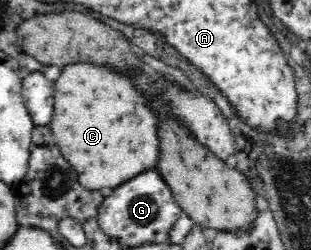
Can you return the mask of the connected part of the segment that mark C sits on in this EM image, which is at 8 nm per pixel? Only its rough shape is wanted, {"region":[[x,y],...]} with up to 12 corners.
{"region":[[67,66],[49,126],[87,190],[155,166],[155,118],[109,70]]}

